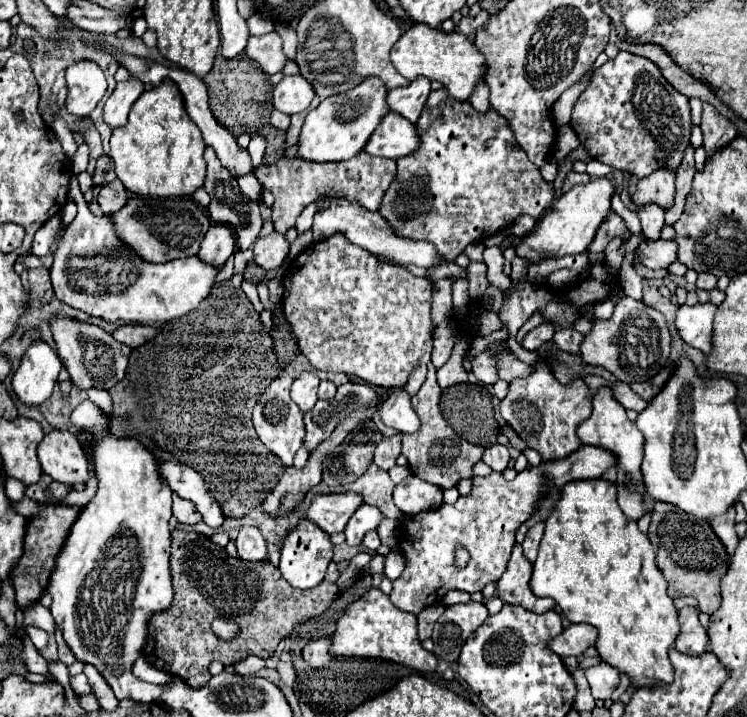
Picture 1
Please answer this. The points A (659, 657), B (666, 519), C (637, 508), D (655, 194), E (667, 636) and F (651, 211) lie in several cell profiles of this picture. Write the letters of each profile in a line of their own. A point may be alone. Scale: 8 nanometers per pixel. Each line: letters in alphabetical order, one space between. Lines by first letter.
A E
B
C
D
F

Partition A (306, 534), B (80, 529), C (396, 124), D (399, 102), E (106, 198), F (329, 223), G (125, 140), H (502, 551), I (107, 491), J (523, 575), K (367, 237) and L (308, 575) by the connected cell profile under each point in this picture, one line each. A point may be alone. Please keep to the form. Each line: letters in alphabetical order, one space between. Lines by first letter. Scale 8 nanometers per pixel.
A L
B I
C
D
E
F K
G
H
J

